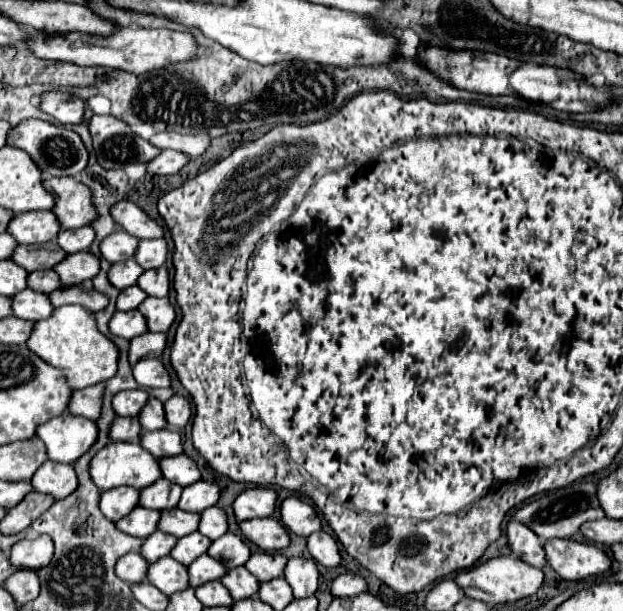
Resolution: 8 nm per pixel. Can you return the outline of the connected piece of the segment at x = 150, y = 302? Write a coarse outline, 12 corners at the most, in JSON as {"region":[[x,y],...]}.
{"region":[[146,297],[138,311],[150,331],[166,333],[176,319],[164,299]]}

